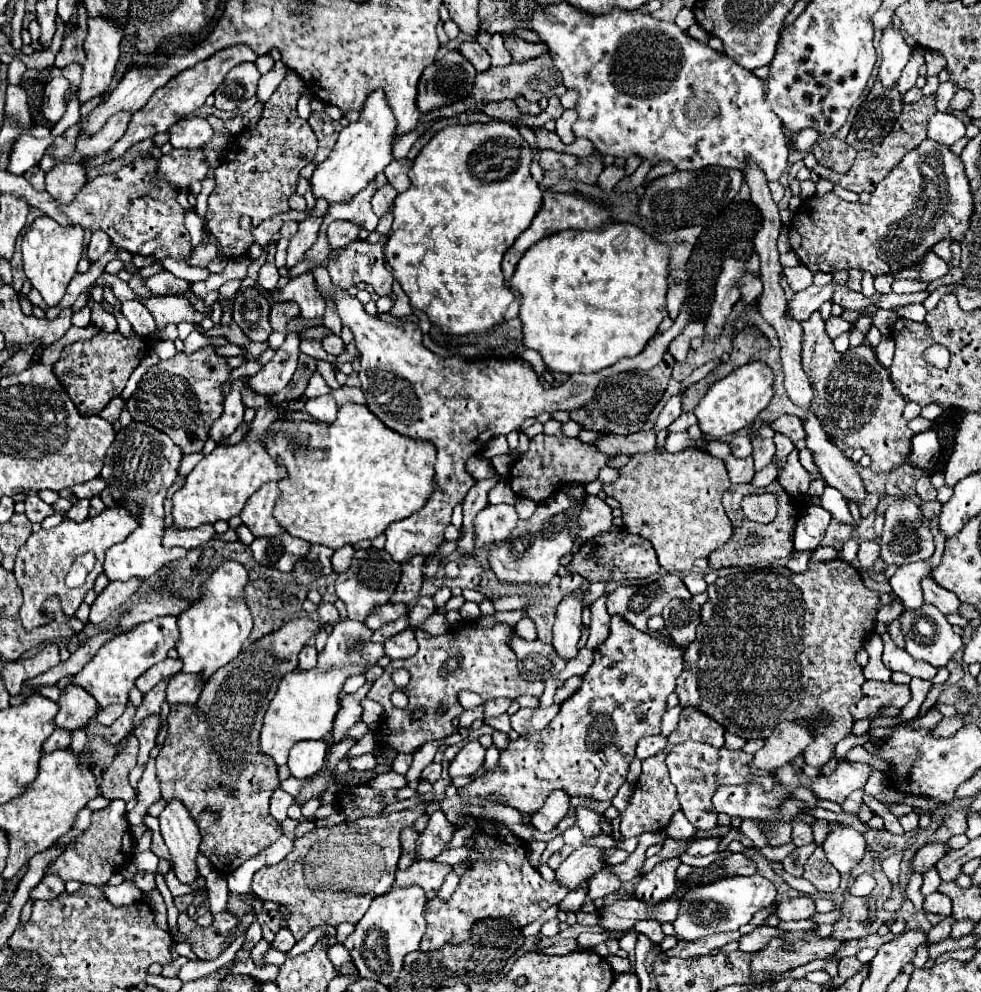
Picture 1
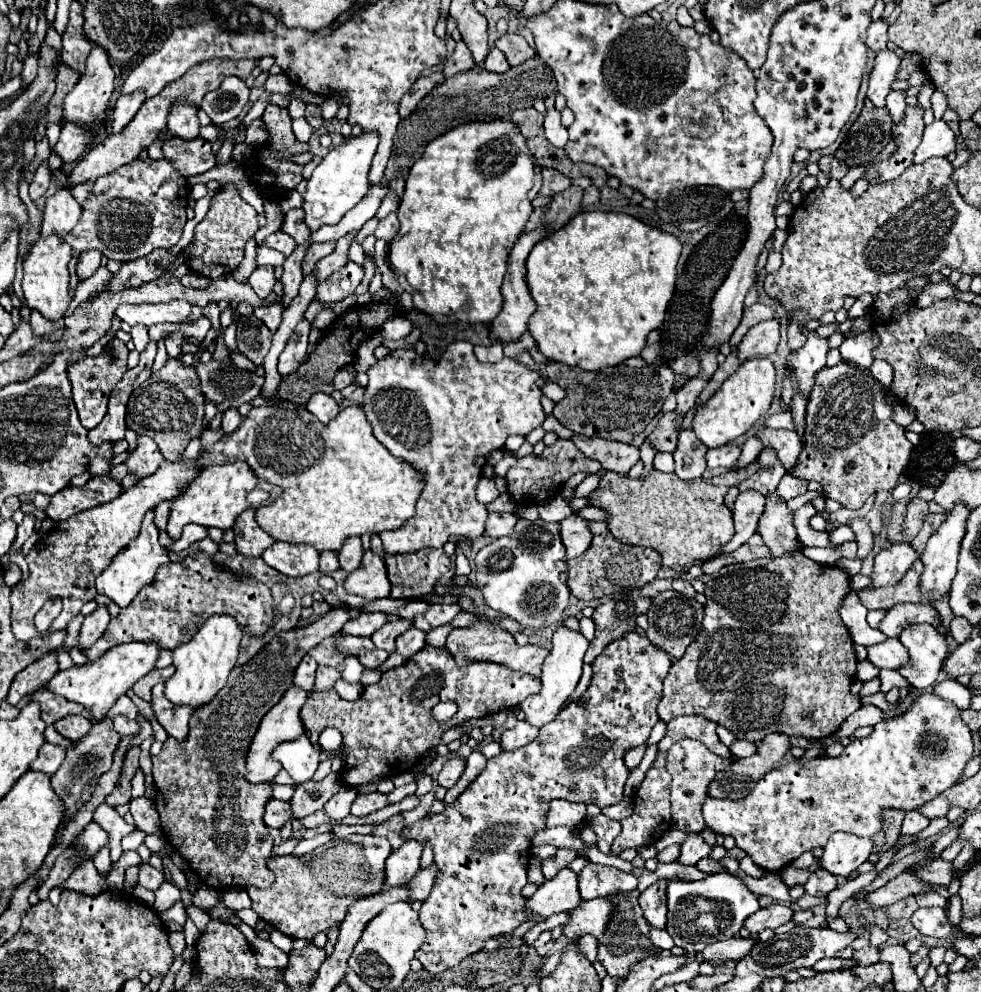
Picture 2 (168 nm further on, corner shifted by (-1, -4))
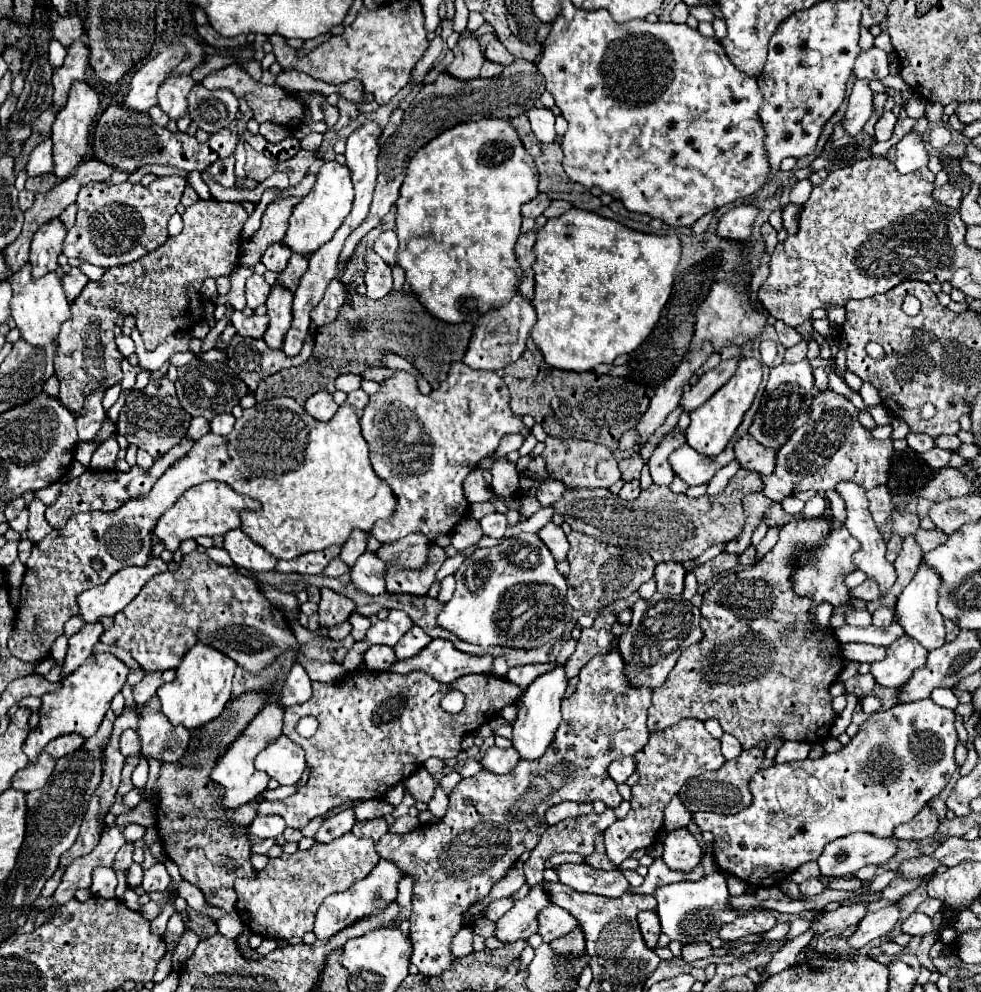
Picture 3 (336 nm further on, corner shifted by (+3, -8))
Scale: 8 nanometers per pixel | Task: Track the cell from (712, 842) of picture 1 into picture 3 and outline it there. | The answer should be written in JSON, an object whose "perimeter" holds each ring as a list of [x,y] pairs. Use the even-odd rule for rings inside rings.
{"perimeter":[[[687,828],[679,832],[669,832],[665,838],[665,852],[663,852],[663,862],[671,870],[679,872],[691,872],[699,862],[701,862],[701,846],[697,840],[689,834]]]}

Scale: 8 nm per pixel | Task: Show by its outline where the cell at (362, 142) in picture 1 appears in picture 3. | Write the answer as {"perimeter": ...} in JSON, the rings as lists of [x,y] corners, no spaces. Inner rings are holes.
{"perimeter":[[[337,160],[325,162],[317,172],[317,182],[311,188],[311,192],[303,196],[303,200],[293,208],[293,214],[289,218],[289,230],[283,238],[283,244],[291,246],[293,252],[303,256],[319,250],[319,246],[331,240],[335,230],[347,218],[347,214],[351,212],[351,204],[353,204],[353,182],[349,166],[339,164]]]}

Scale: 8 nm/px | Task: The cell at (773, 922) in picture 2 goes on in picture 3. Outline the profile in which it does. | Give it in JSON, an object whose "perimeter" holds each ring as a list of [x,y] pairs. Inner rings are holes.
{"perimeter":[[[755,908],[751,912],[741,914],[733,924],[725,924],[719,930],[719,938],[725,940],[725,942],[733,942],[733,940],[739,940],[739,938],[749,936],[749,934],[769,932],[775,924],[777,924],[777,920],[775,920],[771,910]]]}

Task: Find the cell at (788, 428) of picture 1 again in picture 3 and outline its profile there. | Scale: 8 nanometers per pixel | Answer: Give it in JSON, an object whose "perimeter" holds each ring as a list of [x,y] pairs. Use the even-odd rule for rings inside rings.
{"perimeter":[[[743,434],[737,440],[737,444],[733,446],[733,450],[735,450],[737,460],[741,462],[741,468],[745,468],[745,470],[755,470],[761,476],[767,476],[775,470],[777,450],[765,448],[751,434]]]}

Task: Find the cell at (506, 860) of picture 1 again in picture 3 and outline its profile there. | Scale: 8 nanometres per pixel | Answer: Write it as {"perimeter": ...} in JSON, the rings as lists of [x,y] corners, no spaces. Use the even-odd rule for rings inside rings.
{"perimeter":[[[619,638],[613,640],[611,652],[599,654],[589,660],[587,666],[579,672],[577,690],[563,700],[563,720],[555,732],[555,740],[549,744],[547,752],[539,760],[519,760],[517,766],[507,774],[493,774],[481,770],[471,778],[463,778],[449,796],[447,814],[439,824],[425,826],[421,824],[415,832],[393,834],[387,832],[377,842],[377,852],[381,858],[395,860],[405,874],[415,876],[413,886],[413,906],[411,906],[411,944],[413,956],[411,962],[425,976],[439,976],[453,966],[451,940],[465,926],[463,914],[477,902],[489,896],[495,882],[499,882],[507,870],[519,860],[525,850],[533,850],[549,826],[545,822],[545,810],[553,804],[575,800],[575,802],[595,802],[603,800],[609,808],[621,804],[621,794],[617,792],[615,780],[609,778],[609,764],[623,756],[635,756],[647,740],[647,710],[651,708],[651,688],[649,686],[631,686],[625,676],[625,662],[619,652]]]}

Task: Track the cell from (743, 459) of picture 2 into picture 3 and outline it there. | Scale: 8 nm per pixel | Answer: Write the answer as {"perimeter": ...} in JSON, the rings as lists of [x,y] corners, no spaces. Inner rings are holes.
{"perimeter":[[[733,460],[729,466],[723,466],[723,468],[721,468],[713,478],[711,478],[709,488],[707,488],[707,494],[717,494],[717,492],[721,492],[739,468],[741,468],[739,460]]]}

